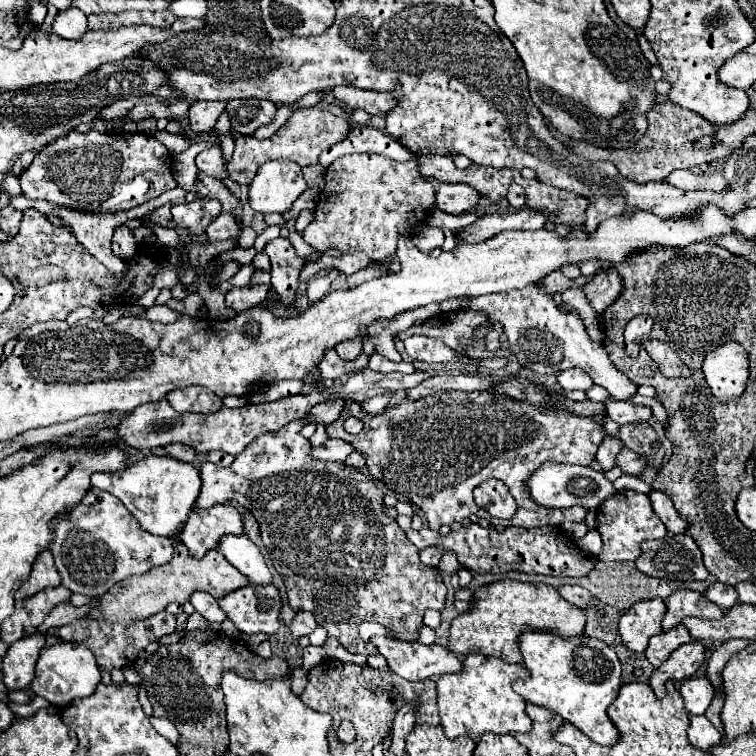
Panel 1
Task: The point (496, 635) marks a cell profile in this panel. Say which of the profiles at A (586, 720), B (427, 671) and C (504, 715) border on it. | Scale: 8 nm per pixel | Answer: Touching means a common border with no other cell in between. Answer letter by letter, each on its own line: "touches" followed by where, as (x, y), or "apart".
A: touches (543, 631)
B: touches (453, 651)
C: touches (494, 656)

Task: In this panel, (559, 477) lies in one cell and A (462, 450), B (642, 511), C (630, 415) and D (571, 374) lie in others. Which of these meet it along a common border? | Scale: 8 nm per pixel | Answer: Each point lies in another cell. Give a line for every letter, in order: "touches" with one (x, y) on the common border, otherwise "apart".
A: touches (545, 505)
B: touches (605, 500)
C: apart
D: apart

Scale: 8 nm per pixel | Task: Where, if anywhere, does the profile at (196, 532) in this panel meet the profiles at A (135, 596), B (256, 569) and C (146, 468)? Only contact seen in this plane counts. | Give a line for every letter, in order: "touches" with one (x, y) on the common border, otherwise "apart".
A: touches (191, 554)
B: touches (225, 534)
C: touches (185, 522)

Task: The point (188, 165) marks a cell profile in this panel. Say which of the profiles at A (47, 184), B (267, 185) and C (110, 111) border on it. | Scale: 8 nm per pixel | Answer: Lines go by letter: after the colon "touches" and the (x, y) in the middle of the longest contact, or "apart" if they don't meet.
A: touches (172, 173)
B: apart
C: apart

